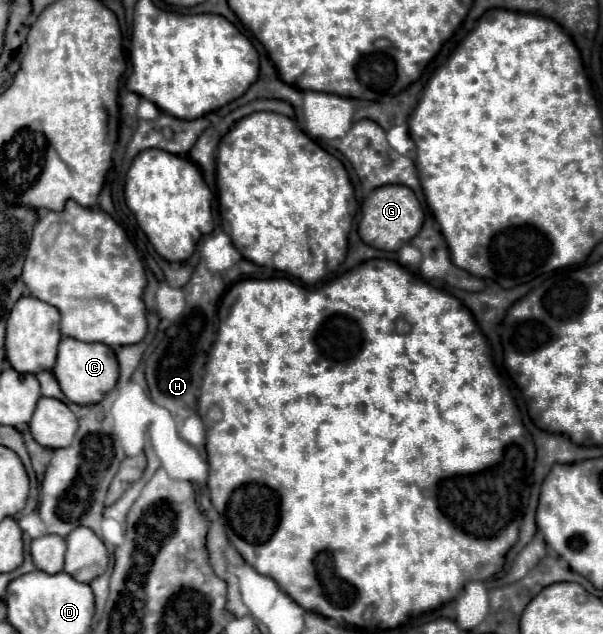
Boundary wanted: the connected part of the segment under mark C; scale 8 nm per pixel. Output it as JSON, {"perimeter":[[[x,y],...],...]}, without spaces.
{"perimeter":[[[62,338],[58,346],[58,360],[52,368],[64,396],[74,404],[96,404],[118,382],[118,360],[110,346],[100,342],[80,342],[76,338]]]}

